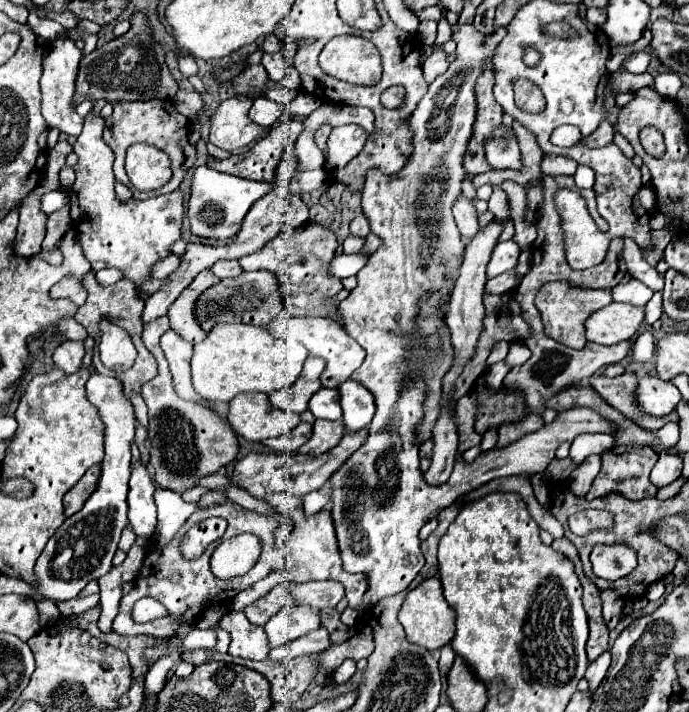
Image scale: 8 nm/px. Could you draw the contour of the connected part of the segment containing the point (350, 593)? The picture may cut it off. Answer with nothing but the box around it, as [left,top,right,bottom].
[231,494,367,610]

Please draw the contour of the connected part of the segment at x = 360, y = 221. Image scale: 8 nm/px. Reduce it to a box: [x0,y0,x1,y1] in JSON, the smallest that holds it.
[351,214,369,238]

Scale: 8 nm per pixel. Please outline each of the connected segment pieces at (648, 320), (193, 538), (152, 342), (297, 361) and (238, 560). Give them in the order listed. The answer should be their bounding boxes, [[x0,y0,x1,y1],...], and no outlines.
[[645,292,663,326],[181,518,227,560],[141,316,239,492],[191,324,307,402],[211,534,261,578]]

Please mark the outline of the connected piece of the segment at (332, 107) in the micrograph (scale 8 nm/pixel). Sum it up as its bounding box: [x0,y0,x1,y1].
[297,104,373,140]

